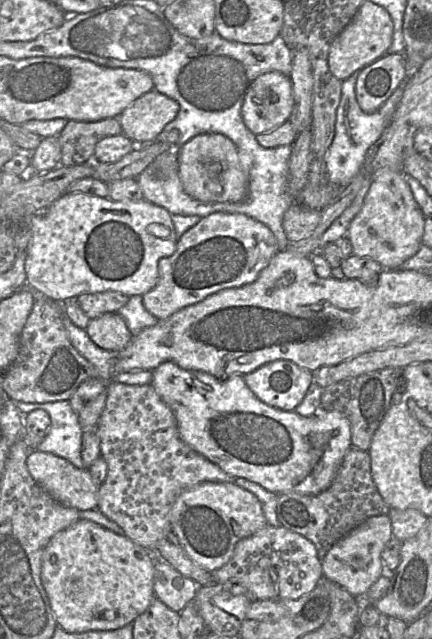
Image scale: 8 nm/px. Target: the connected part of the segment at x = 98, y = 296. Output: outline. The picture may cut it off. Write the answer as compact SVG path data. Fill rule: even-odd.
M114 291L82 294L75 299L90 320L106 313L117 313L128 300L128 296Z

